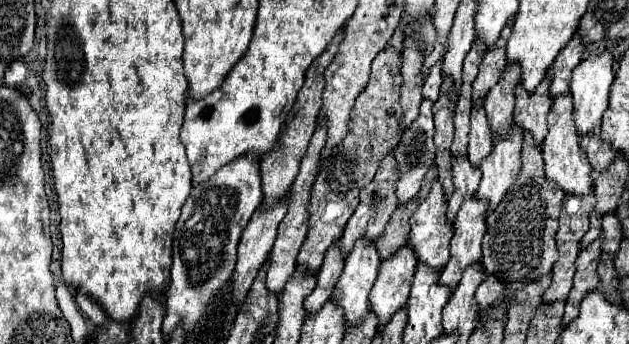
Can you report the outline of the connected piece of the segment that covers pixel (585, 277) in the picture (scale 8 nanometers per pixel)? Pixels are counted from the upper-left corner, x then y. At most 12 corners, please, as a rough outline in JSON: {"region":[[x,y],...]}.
{"region":[[601,239],[577,257],[575,283],[565,303],[563,327],[579,315],[589,291],[599,287]]}

